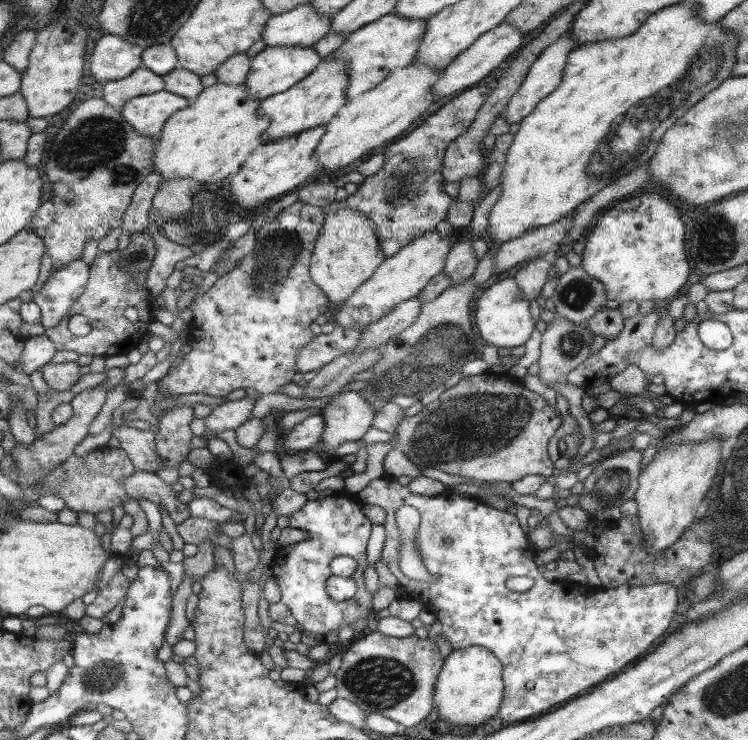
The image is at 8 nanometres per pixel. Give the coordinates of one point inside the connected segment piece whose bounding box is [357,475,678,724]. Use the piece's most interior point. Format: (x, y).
(555, 644)

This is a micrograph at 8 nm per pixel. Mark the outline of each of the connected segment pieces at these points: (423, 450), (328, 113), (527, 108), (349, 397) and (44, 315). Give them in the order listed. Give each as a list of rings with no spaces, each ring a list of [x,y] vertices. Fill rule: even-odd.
[[[492,369],[484,373],[472,376],[462,377],[457,385],[446,389],[437,400],[428,403],[422,407],[422,410],[411,417],[404,417],[402,422],[396,428],[396,436],[394,438],[395,447],[404,453],[404,455],[419,469],[435,468],[452,476],[459,476],[467,480],[484,482],[489,484],[497,484],[500,482],[508,482],[510,484],[524,478],[536,474],[538,476],[548,477],[553,475],[554,466],[548,456],[548,442],[554,436],[556,429],[560,423],[560,412],[552,407],[550,402],[546,401],[542,396],[538,395],[524,386],[523,379],[511,376],[502,370]]]
[[[325,58],[323,60],[324,63],[321,63],[314,72],[311,72],[294,87],[262,101],[259,116],[269,119],[268,129],[262,135],[263,143],[300,135],[315,127],[328,125],[346,106],[348,85],[351,82],[348,80],[347,67],[345,63],[335,59],[329,58],[328,63],[325,62]]]
[[[567,34],[560,37],[555,44],[548,46],[541,53],[541,56],[535,60],[529,69],[526,79],[520,85],[520,89],[512,96],[508,107],[506,107],[506,116],[504,116],[504,119],[508,124],[520,123],[524,118],[531,115],[535,107],[560,86],[560,83],[564,80],[564,68],[567,67],[568,56],[574,52],[575,48],[577,48],[575,41]]]
[[[362,391],[340,392],[333,397],[325,409],[320,410],[324,416],[324,433],[322,433],[322,449],[320,456],[332,454],[344,442],[360,440],[368,428],[376,410],[362,396]]]
[[[82,257],[52,273],[32,299],[40,307],[40,324],[46,329],[56,327],[64,320],[72,304],[86,290],[88,279],[91,278],[90,266],[83,262]]]

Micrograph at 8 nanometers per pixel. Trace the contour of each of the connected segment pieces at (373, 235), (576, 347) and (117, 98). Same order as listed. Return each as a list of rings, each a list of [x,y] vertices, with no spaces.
[[[350,207],[336,212],[327,212],[320,238],[316,239],[315,252],[311,258],[312,280],[324,291],[334,304],[345,303],[360,287],[360,284],[375,275],[376,270],[387,260],[379,242],[376,223],[366,213]]]
[[[556,316],[548,324],[541,336],[541,353],[537,361],[540,364],[538,377],[542,383],[547,385],[548,382],[552,382],[552,384],[565,384],[566,374],[570,370],[574,370],[576,366],[580,366],[584,359],[591,355],[590,344],[593,342],[595,335],[588,330],[588,322],[588,319],[582,320],[582,322],[572,322],[562,318],[562,316]]]
[[[139,67],[126,78],[120,80],[110,80],[104,86],[104,96],[102,99],[107,101],[115,109],[122,108],[130,99],[136,96],[154,94],[164,90],[166,84],[162,76],[154,72]]]

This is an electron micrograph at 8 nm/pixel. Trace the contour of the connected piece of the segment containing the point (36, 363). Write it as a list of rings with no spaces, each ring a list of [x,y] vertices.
[[[43,333],[42,335],[30,337],[24,345],[24,351],[16,364],[10,364],[17,367],[24,374],[31,375],[35,370],[39,370],[44,365],[52,362],[52,357],[57,348],[54,343]]]

